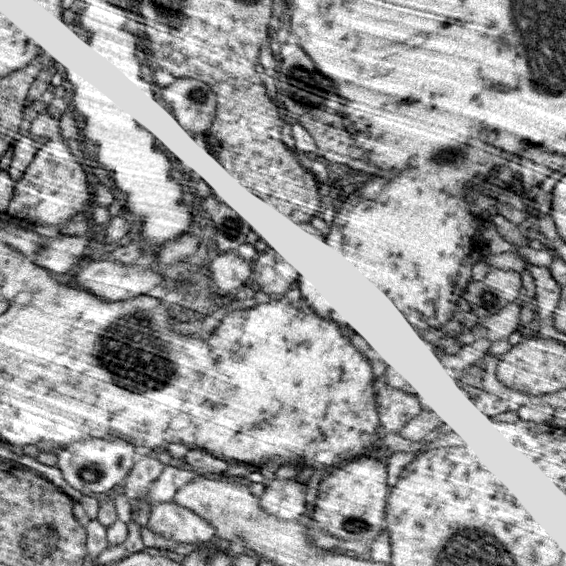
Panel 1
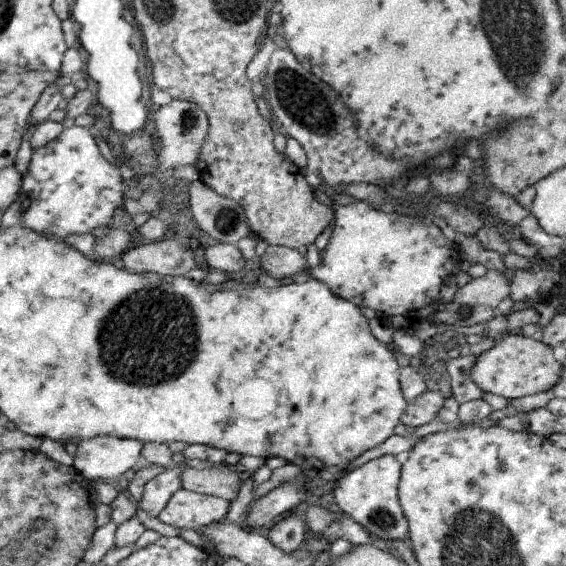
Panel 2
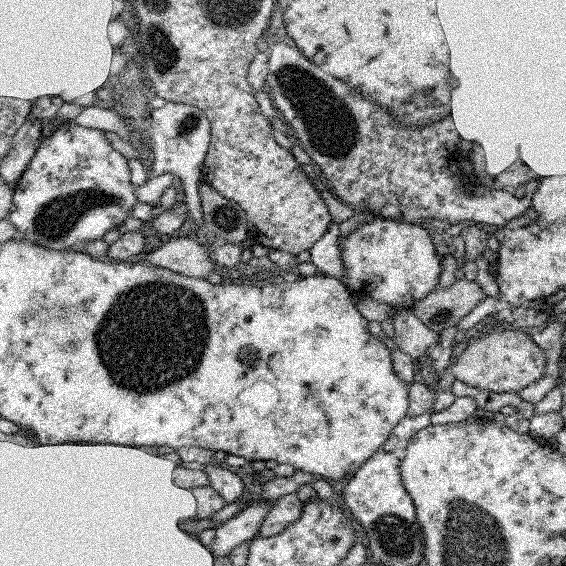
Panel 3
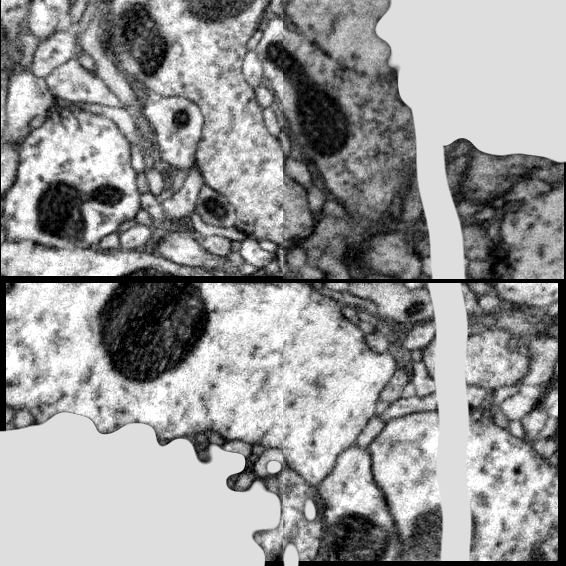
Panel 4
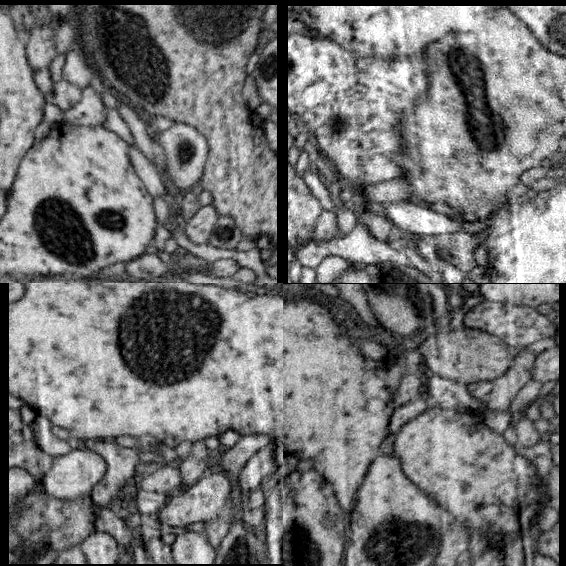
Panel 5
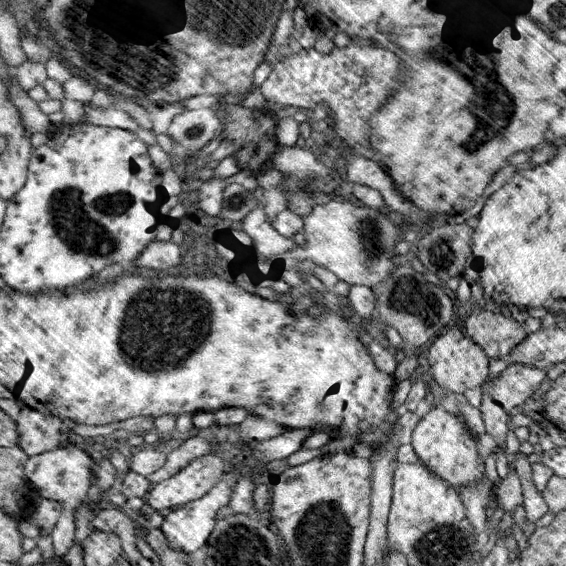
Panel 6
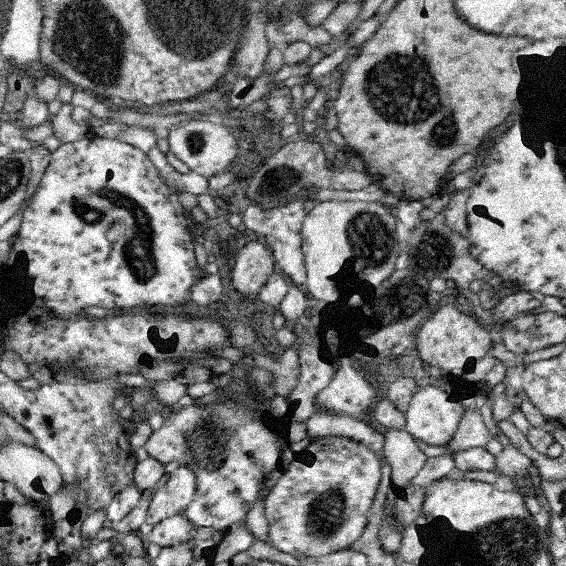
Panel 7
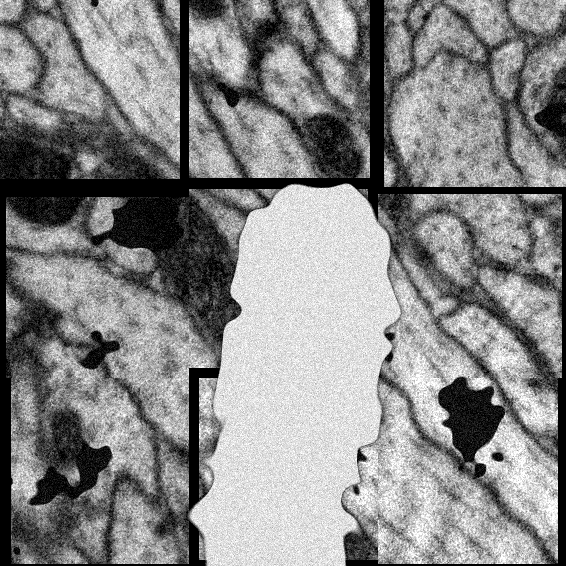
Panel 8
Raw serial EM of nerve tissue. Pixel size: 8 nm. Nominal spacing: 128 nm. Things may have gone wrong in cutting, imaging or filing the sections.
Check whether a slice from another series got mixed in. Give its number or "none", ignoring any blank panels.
8

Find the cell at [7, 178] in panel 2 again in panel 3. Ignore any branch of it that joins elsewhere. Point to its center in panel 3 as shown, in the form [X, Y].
[0, 200]

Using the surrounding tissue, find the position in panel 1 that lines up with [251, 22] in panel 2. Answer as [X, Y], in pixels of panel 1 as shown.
[262, 13]

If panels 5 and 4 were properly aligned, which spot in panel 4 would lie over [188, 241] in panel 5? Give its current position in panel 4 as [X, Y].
[183, 209]

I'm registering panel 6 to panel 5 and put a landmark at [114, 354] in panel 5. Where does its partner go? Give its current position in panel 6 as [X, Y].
[104, 356]

